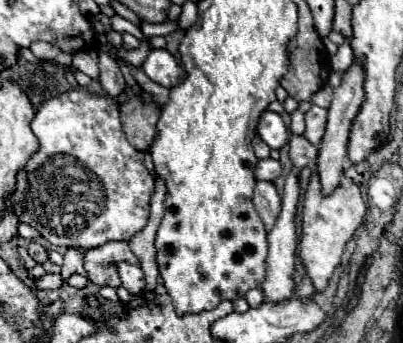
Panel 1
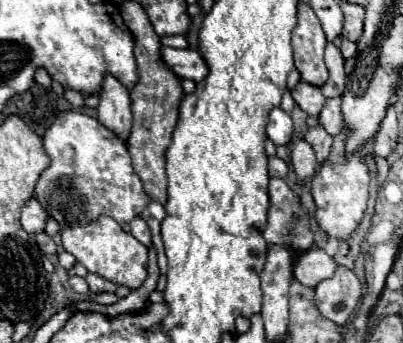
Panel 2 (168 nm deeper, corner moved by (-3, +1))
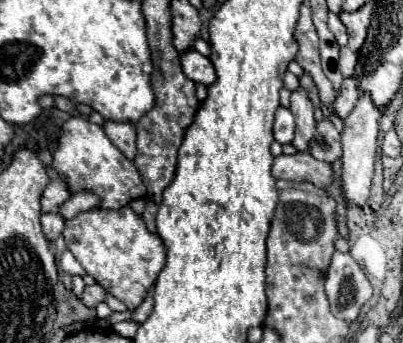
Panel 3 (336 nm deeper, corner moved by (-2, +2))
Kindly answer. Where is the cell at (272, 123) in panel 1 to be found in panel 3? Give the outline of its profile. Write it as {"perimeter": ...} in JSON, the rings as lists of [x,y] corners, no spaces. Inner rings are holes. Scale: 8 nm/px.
{"perimeter":[[[279,107],[277,113],[275,113],[275,123],[273,123],[275,141],[281,143],[281,145],[291,143],[293,133],[295,133],[295,119],[293,119],[291,111],[285,109],[285,107]]]}

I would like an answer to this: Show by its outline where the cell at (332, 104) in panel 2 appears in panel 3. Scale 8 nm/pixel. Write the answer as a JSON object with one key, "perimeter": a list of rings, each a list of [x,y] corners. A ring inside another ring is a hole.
{"perimeter":[[[345,77],[341,89],[339,89],[337,95],[335,95],[335,101],[331,103],[331,107],[333,107],[335,115],[337,115],[341,121],[345,121],[347,115],[351,113],[351,109],[355,107],[355,101],[357,101],[357,99],[359,99],[359,89],[355,87],[355,79]]]}

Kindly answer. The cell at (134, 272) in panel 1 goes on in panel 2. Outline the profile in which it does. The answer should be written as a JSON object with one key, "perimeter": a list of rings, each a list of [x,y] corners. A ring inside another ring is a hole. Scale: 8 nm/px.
{"perimeter":[[[100,216],[100,220],[94,220],[92,224],[84,226],[66,226],[62,230],[62,244],[64,250],[76,256],[76,260],[88,270],[94,272],[118,286],[126,286],[130,290],[136,290],[144,284],[148,276],[148,248],[140,244],[130,232],[124,232],[116,220],[108,216]]]}

